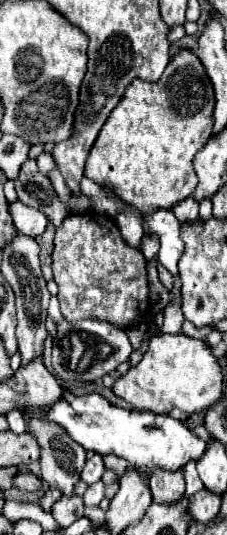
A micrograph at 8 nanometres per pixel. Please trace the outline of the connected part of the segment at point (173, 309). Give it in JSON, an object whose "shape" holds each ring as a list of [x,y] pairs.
{"shape":[[[175,280],[175,286],[171,290],[171,300],[164,309],[164,322],[161,326],[161,332],[165,334],[176,334],[183,328],[183,312],[181,312],[181,299],[179,292],[179,282]]]}

